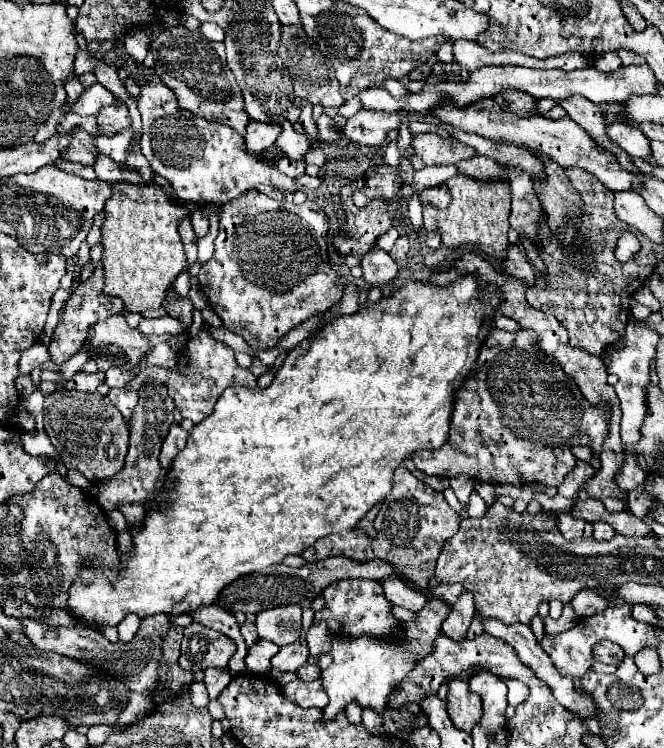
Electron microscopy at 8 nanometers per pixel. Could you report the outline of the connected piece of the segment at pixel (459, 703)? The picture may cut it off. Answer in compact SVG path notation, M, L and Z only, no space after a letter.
M451 680L449 682L449 696L447 696L447 712L453 724L465 732L481 720L481 698L469 690L467 680Z

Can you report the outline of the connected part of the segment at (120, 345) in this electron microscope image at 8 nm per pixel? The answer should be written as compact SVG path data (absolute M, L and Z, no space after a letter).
M113 316L97 322L89 334L91 356L97 360L99 370L119 366L123 370L139 368L149 352L149 340L139 330L131 330L125 316Z

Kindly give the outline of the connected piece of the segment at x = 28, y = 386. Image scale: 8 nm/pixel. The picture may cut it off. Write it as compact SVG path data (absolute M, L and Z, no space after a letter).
M20 375L16 380L16 388L18 394L21 396L27 396L40 388L35 386L32 382L31 375Z

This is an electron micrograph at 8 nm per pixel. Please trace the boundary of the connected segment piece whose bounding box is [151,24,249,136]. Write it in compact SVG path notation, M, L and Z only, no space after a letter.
M185 26L167 28L151 44L155 56L155 74L177 94L177 102L183 110L233 128L245 136L249 116L243 108L243 96L237 88L237 80L227 66L225 46L221 42L207 40L199 30L187 30Z

